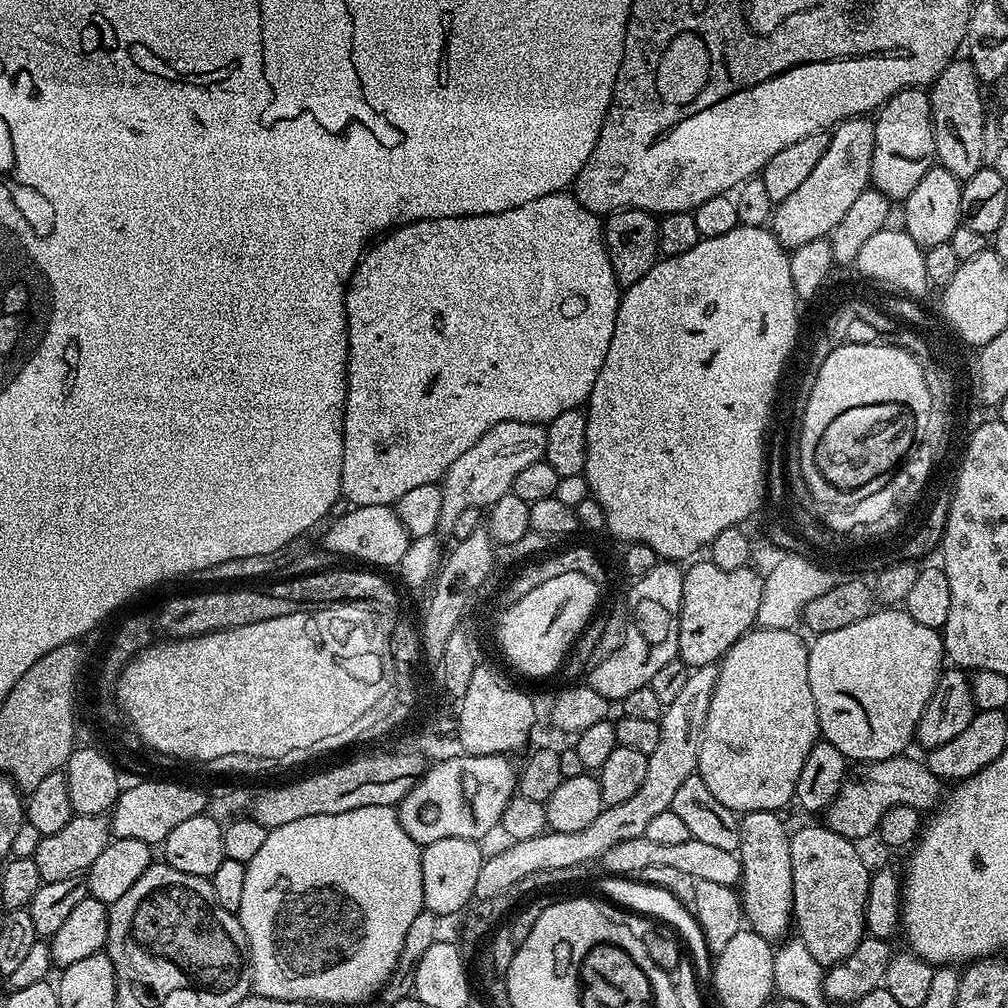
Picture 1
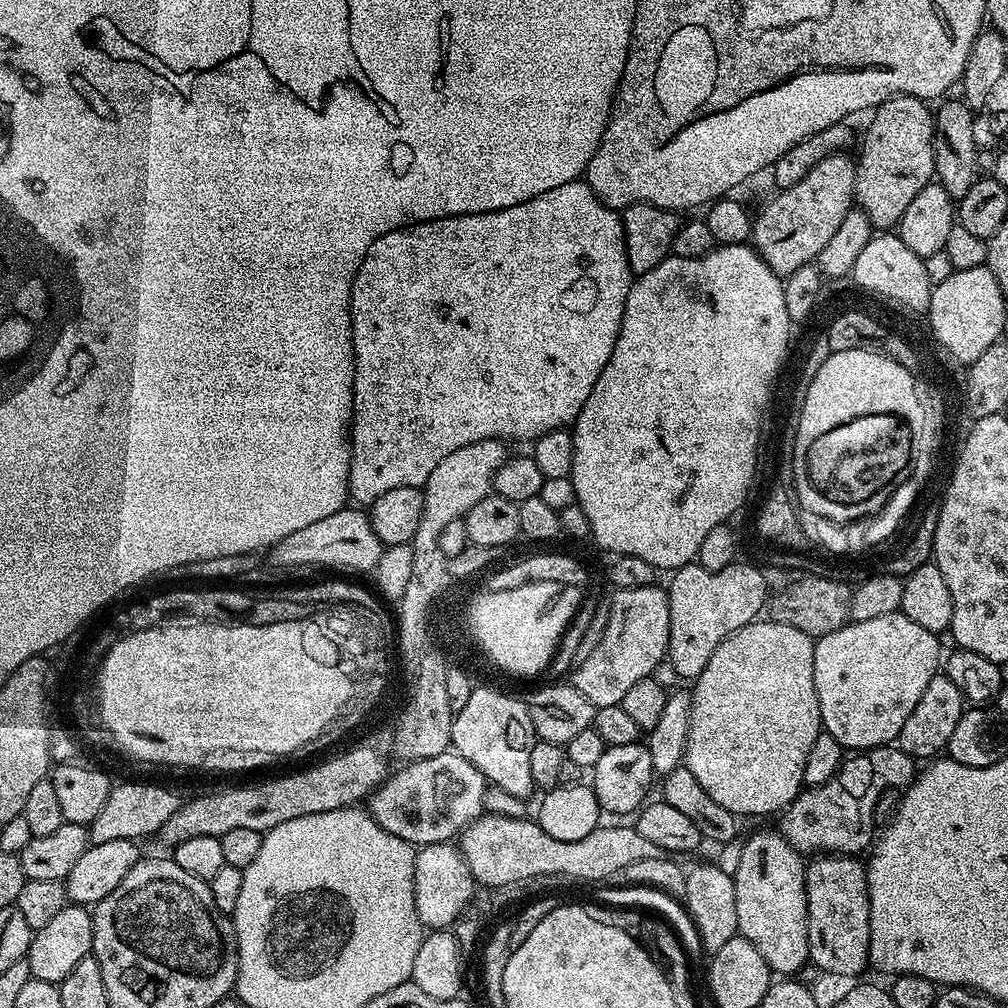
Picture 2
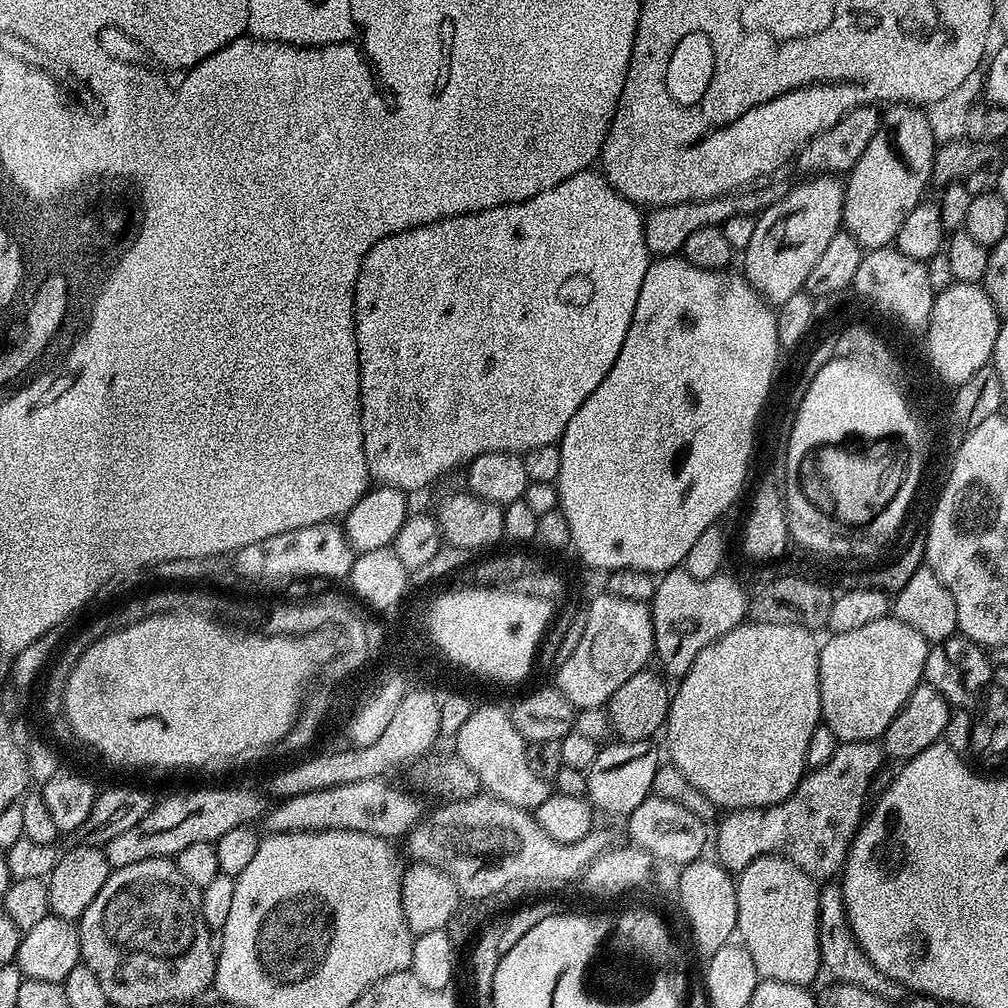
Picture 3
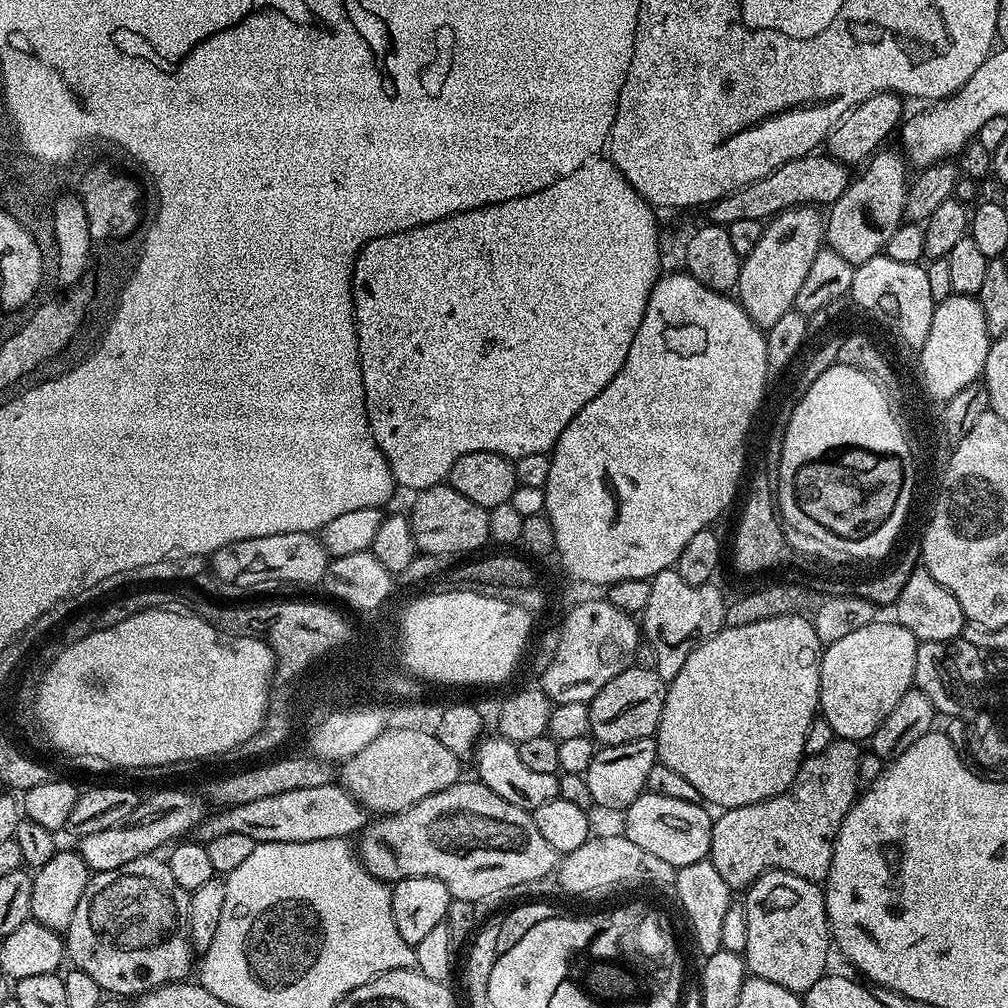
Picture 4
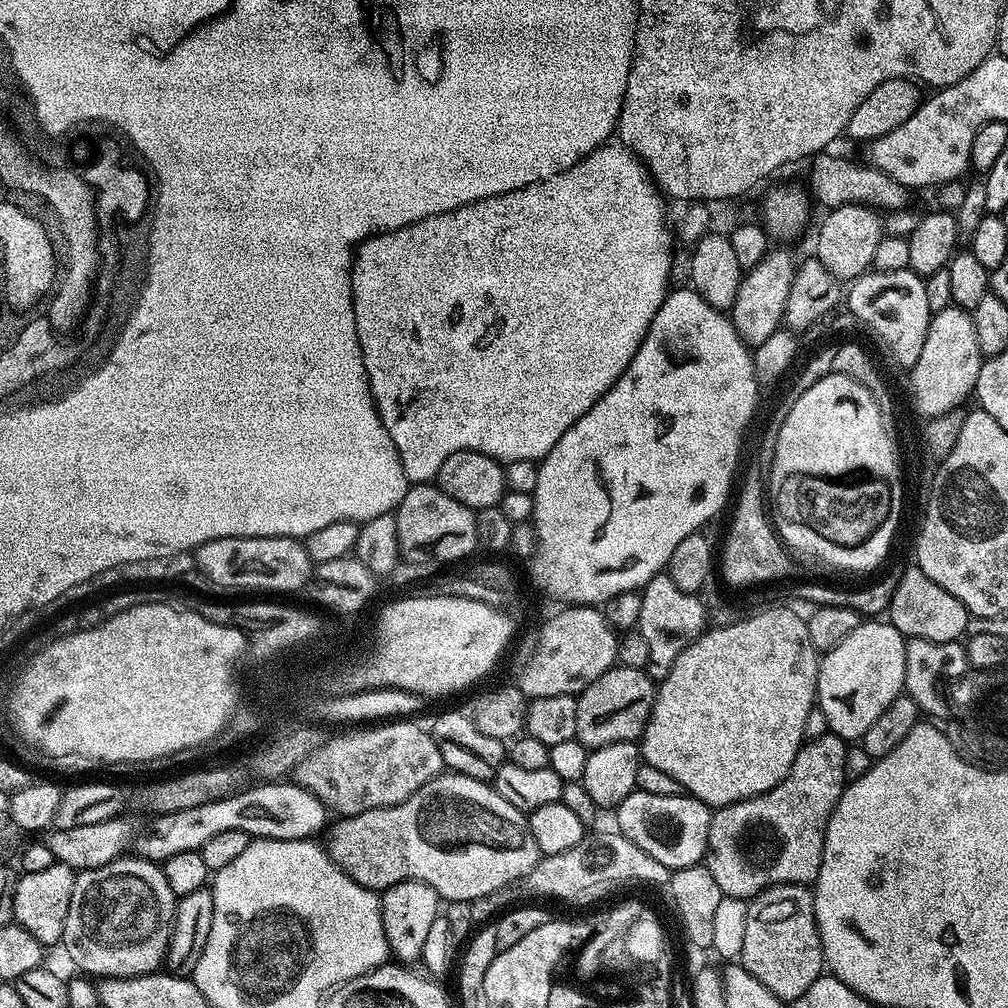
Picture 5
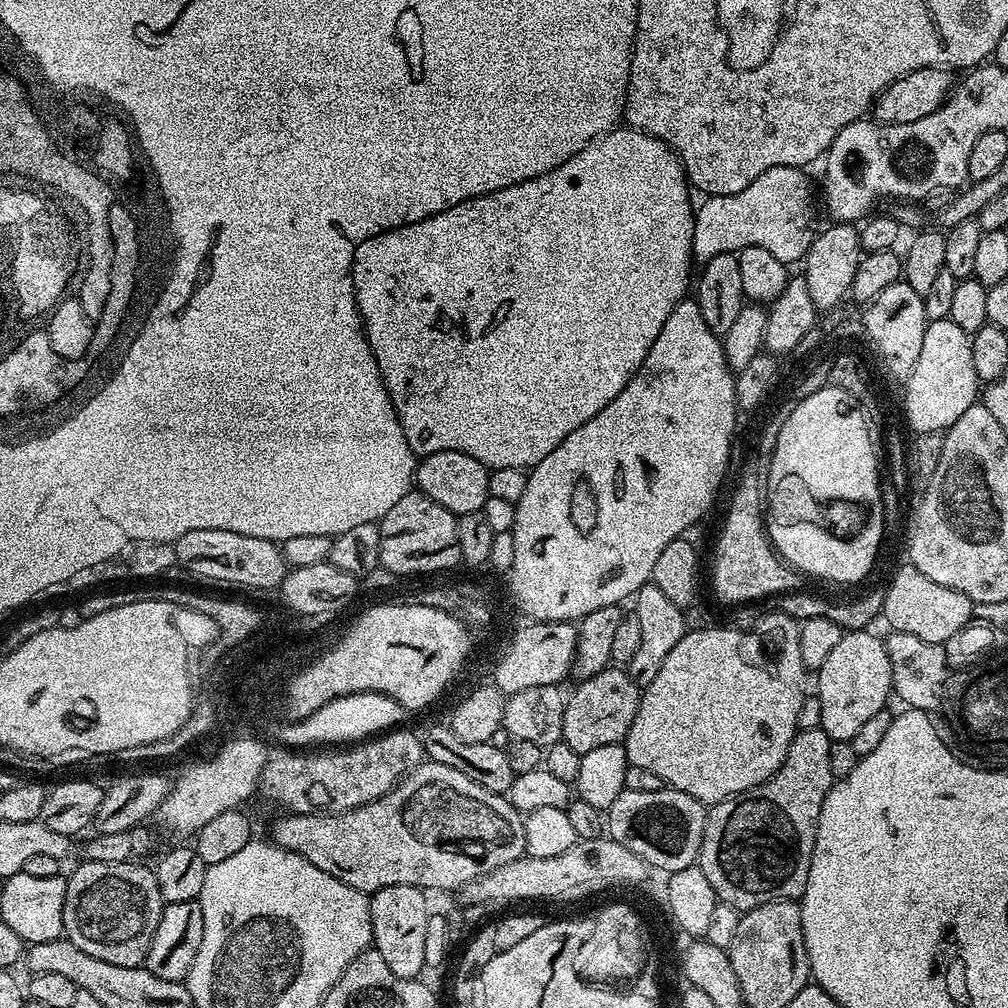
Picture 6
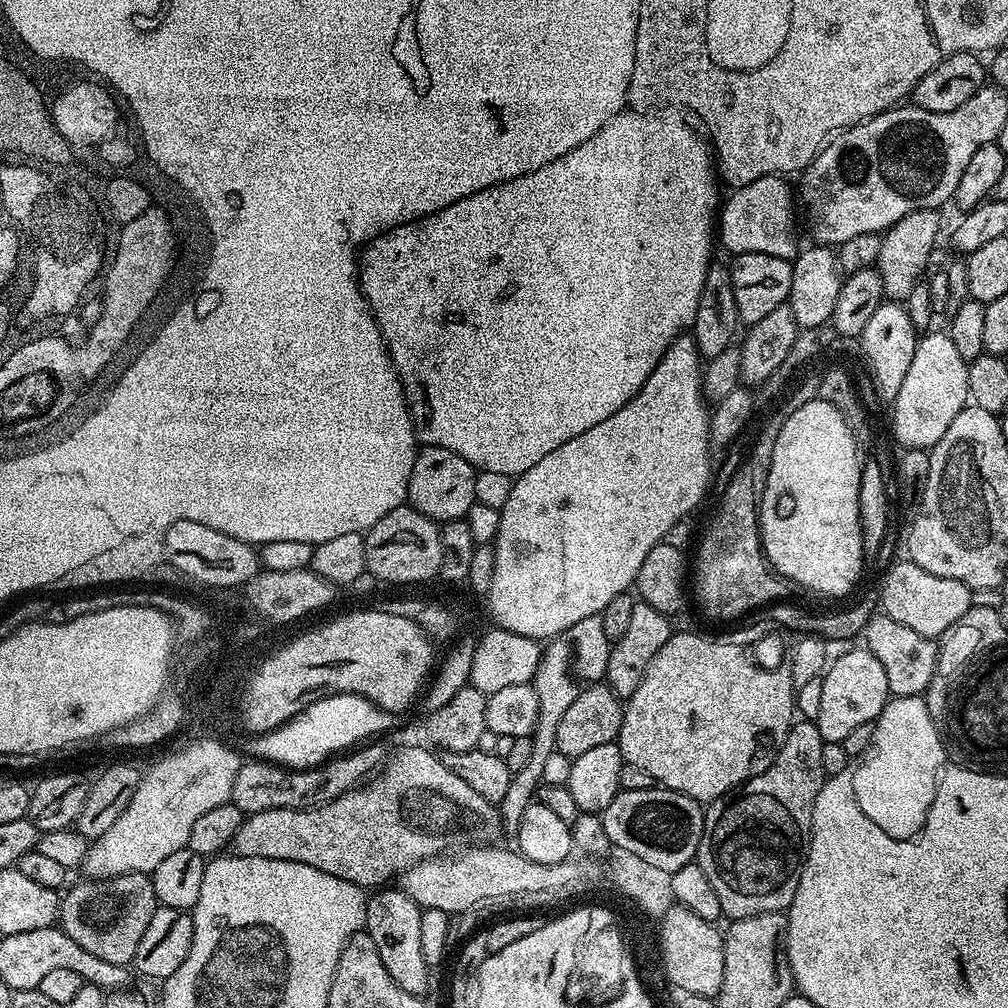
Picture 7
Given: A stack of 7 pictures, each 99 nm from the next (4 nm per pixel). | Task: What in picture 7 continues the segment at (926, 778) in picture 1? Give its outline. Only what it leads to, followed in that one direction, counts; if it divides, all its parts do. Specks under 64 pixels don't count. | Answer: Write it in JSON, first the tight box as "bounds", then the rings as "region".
{"bounds":[695,719,826,921],"region":[[[797,719],[786,734],[772,765],[707,805],[695,863],[700,864],[706,878],[710,878],[710,886],[714,886],[714,894],[718,894],[720,911],[728,916],[729,921],[750,918],[754,914],[784,912],[792,905],[800,871],[804,869],[808,855],[808,843],[812,841],[814,802],[826,779],[822,770],[824,743],[816,723]]]}

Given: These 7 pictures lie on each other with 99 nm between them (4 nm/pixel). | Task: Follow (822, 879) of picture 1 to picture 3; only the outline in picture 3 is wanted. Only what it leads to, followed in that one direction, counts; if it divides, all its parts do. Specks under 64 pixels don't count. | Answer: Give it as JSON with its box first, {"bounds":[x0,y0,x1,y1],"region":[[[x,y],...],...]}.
{"bounds":[820,882,906,1006],"region":[[[828,882],[820,888],[820,963],[825,973],[832,975],[833,981],[842,984],[853,984],[878,998],[890,1001],[894,1006],[903,1005],[906,999],[906,989],[897,980],[892,980],[862,950],[862,946],[854,938],[852,927],[846,914],[844,893],[841,885]]]}

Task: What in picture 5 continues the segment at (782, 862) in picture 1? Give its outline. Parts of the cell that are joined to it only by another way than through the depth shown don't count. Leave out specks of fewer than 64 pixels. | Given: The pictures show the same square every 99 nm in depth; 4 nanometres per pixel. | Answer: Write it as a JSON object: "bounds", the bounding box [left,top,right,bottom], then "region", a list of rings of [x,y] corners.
{"bounds":[739,884,826,1002],"region":[[[782,884],[761,892],[748,906],[748,917],[744,920],[744,933],[740,936],[739,963],[744,965],[744,969],[751,976],[758,978],[758,982],[762,982],[762,986],[766,986],[770,994],[774,994],[785,1002],[796,1000],[802,994],[806,994],[806,990],[810,990],[812,983],[826,968],[822,942],[816,925],[812,892],[802,884]]]}

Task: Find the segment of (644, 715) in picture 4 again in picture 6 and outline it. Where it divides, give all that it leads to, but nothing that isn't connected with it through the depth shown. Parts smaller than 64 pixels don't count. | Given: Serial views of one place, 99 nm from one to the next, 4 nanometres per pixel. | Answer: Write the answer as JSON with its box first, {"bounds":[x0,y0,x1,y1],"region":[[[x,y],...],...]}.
{"bounds":[562,666,641,757],"region":[[[620,666],[603,668],[598,674],[580,680],[572,696],[567,697],[562,718],[562,743],[570,746],[581,757],[598,746],[623,744],[634,714],[638,714],[641,685],[628,677],[627,671]]]}

